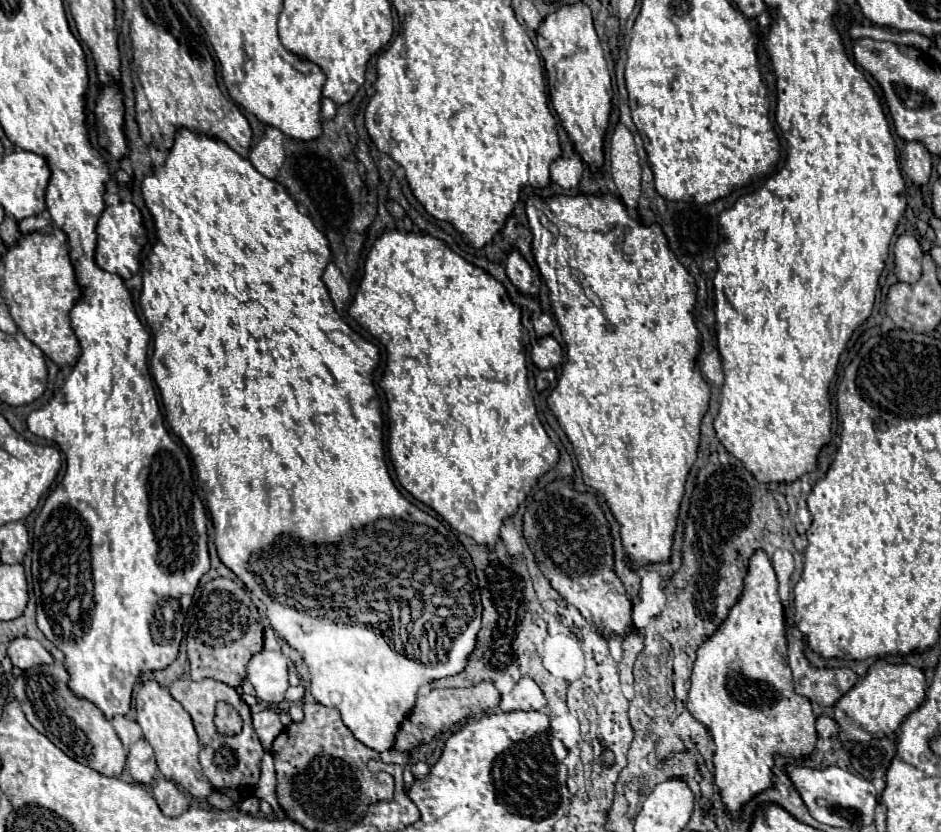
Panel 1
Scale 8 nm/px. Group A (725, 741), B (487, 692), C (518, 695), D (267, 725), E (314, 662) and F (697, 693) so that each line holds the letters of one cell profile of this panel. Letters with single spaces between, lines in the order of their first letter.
A F
B
C
D
E

